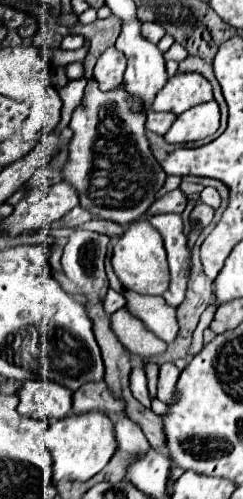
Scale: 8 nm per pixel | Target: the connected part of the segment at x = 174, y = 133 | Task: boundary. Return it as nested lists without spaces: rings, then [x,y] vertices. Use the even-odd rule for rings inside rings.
[[[212,100],[180,114],[164,138],[166,142],[172,144],[184,144],[194,140],[204,140],[212,136],[218,128],[220,128],[220,110],[216,100]]]

